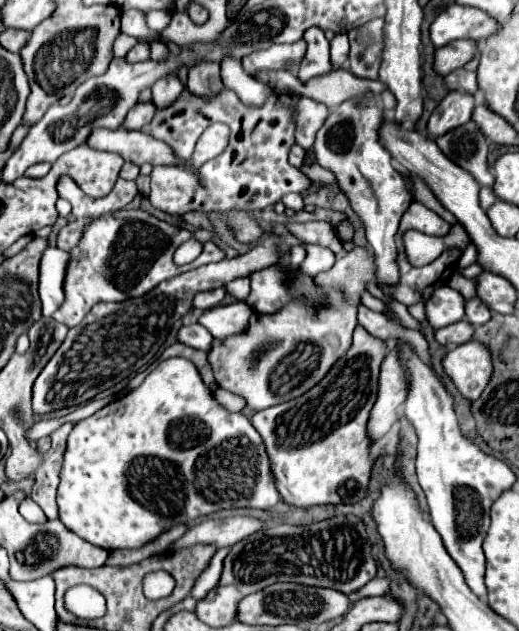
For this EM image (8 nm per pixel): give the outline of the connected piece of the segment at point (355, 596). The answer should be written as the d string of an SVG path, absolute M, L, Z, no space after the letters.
M379 577L379 579L373 579L373 581L369 581L367 585L363 585L359 591L351 593L351 595L349 595L349 599L351 599L351 603L355 603L355 601L359 601L359 599L363 599L363 597L385 595L385 593L387 593L387 587L389 587L389 581L387 581L387 577Z

